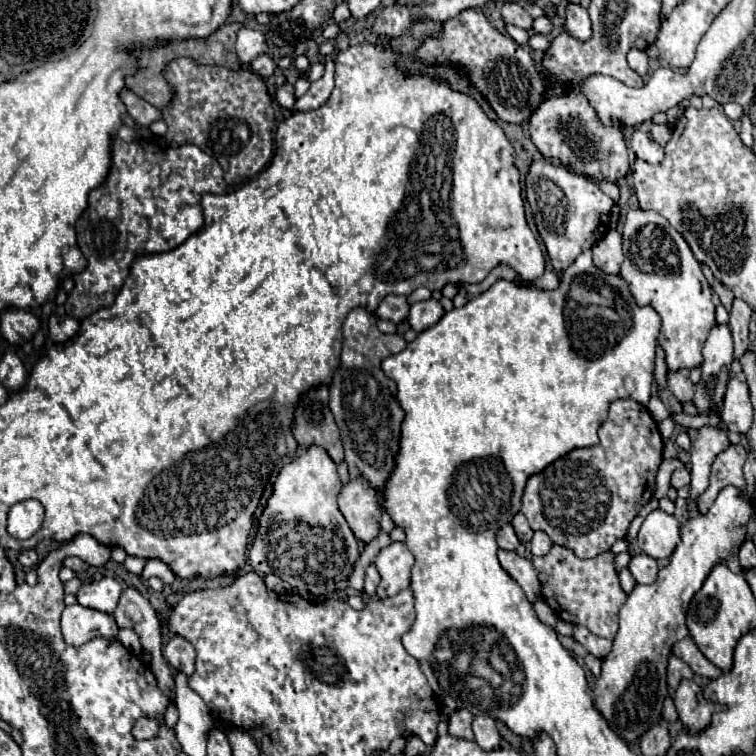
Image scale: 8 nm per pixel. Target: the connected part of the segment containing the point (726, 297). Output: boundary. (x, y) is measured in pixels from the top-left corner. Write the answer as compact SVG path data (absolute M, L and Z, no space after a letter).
M719 280L713 284L713 292L719 296L719 300L721 300L721 304L731 312L731 302L733 302L733 292L725 286L725 284L721 284Z

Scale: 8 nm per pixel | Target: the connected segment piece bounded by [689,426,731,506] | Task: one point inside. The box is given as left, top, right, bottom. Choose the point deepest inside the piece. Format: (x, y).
(709, 442)

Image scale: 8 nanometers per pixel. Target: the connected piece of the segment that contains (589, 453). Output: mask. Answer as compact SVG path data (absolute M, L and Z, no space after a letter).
M621 398L611 404L609 418L599 428L599 444L591 448L571 450L567 456L561 456L543 472L529 478L521 512L527 516L533 530L545 532L553 544L567 546L579 558L595 558L607 552L617 540L623 540L627 528L639 508L649 502L655 490L655 474L661 464L663 438L659 428L645 406L635 400Z

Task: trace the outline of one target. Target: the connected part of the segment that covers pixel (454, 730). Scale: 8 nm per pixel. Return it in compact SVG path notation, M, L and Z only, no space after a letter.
M455 710L449 716L449 734L463 740L473 740L473 714L469 710Z

